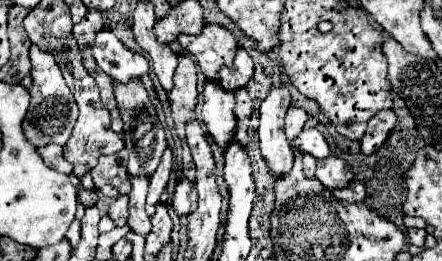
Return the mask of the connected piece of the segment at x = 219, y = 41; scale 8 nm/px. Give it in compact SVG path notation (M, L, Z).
M203 26L199 36L181 34L177 40L189 54L195 56L201 72L211 82L217 82L221 66L233 66L239 48L233 34L223 26Z

